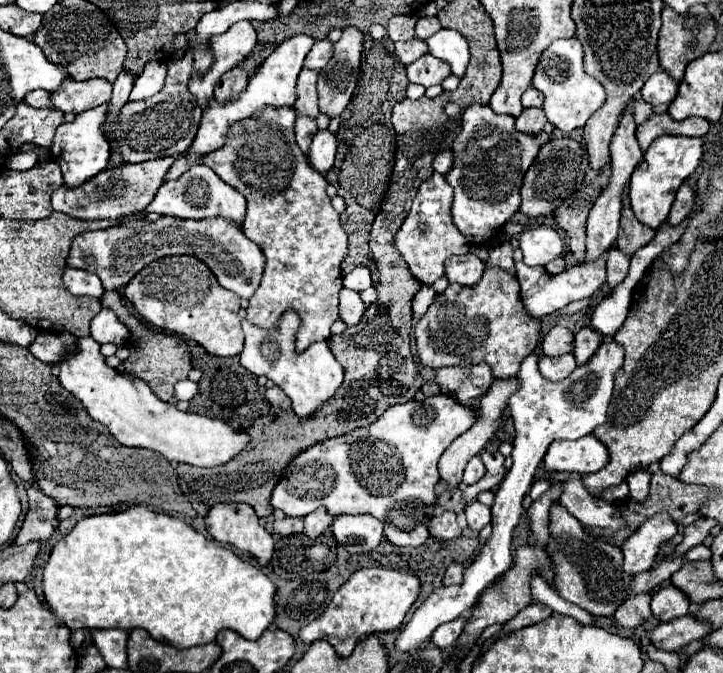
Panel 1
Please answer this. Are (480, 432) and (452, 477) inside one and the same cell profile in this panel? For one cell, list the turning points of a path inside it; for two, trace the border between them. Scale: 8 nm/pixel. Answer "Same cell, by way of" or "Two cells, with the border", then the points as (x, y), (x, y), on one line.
Same cell, by way of (458, 454)

